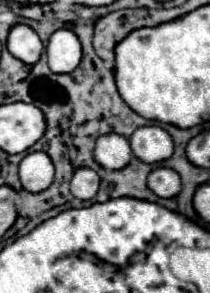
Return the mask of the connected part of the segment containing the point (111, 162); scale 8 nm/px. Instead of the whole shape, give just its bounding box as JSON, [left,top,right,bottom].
[95,134,133,170]

